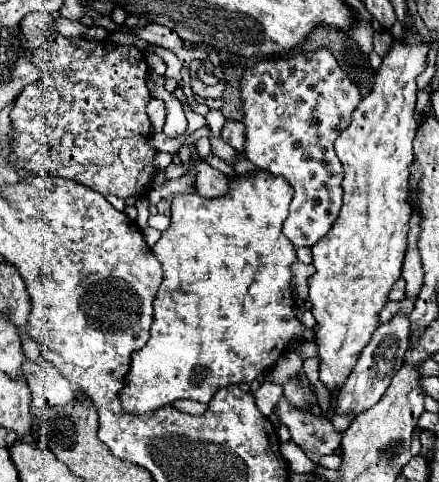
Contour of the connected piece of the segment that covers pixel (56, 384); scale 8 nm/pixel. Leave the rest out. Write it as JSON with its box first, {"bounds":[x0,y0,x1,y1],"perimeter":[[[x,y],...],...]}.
{"bounds":[23,359,75,407],"perimeter":[[[31,359],[23,361],[23,375],[31,389],[31,405],[45,407],[45,405],[67,405],[75,399],[75,391],[71,383],[53,367],[53,365],[39,365]]]}

